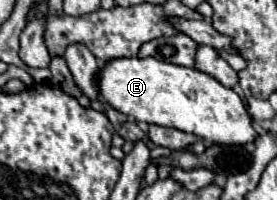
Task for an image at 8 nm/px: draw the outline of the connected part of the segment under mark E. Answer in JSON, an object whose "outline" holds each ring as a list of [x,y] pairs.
{"outline":[[[119,57],[109,59],[99,69],[95,85],[111,107],[135,117],[135,121],[175,127],[211,143],[243,145],[257,137],[239,95],[199,69],[157,61],[155,57]]]}

